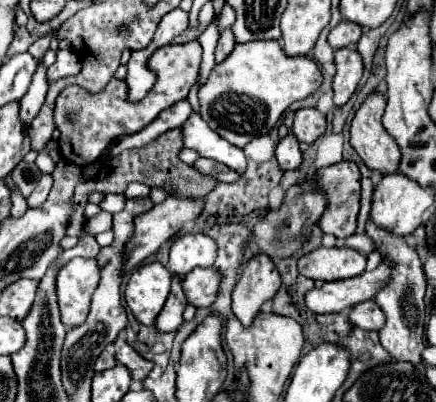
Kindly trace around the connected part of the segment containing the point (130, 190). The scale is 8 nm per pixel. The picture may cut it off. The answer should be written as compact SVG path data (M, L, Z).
M135 182L135 184L129 184L129 186L127 186L125 196L127 196L127 198L147 198L149 192L151 192L149 186L145 186L145 184L137 184L137 182Z

